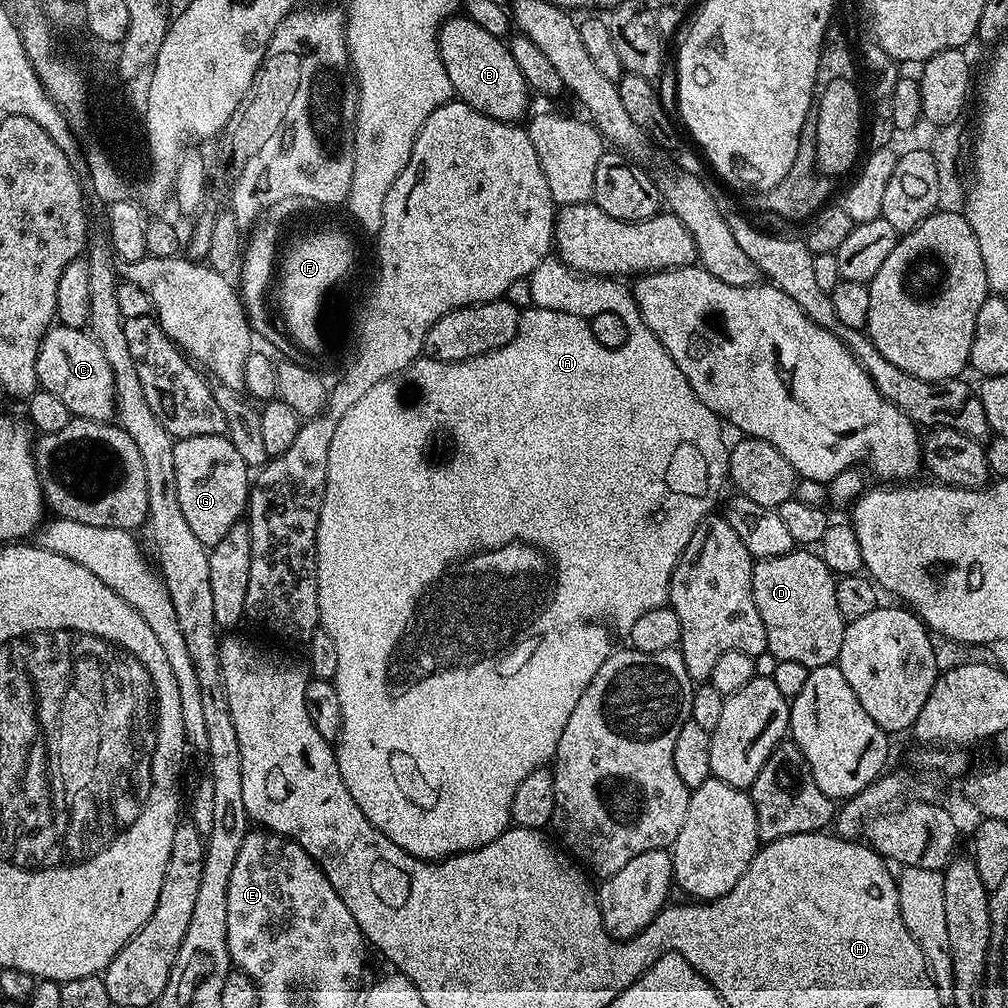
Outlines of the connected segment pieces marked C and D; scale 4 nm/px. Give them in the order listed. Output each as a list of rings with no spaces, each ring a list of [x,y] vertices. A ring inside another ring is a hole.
[[[63,326],[49,328],[36,351],[36,365],[40,388],[66,402],[73,417],[105,422],[115,417],[114,374],[110,362],[106,362],[106,354],[102,354],[102,346],[87,331]]]
[[[793,550],[765,560],[756,560],[752,565],[752,593],[766,630],[767,655],[773,661],[802,662],[802,666],[814,669],[835,664],[842,650],[842,638],[846,621],[838,610],[838,598],[834,598],[837,577],[822,562],[819,554],[812,550]]]

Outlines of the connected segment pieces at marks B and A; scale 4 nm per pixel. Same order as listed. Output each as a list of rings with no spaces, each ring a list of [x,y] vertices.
[[[456,14],[440,27],[440,57],[446,74],[450,74],[453,93],[464,103],[495,120],[520,122],[525,119],[530,89],[501,37],[482,30],[482,26],[467,16]]]
[[[535,306],[525,307],[520,314],[518,330],[506,346],[502,346],[493,352],[487,352],[481,356],[475,356],[469,360],[459,360],[453,364],[438,362],[421,358],[406,370],[402,370],[396,376],[386,378],[378,382],[378,386],[370,386],[354,406],[342,414],[342,418],[335,421],[331,429],[330,458],[328,459],[328,473],[326,474],[326,490],[324,501],[320,511],[320,521],[316,531],[316,577],[318,578],[318,606],[320,607],[320,624],[323,631],[330,634],[334,646],[338,650],[338,670],[336,671],[335,685],[338,690],[338,702],[342,702],[342,726],[340,734],[334,744],[338,770],[342,774],[342,782],[346,782],[346,790],[350,790],[350,798],[358,802],[358,810],[366,814],[366,818],[390,842],[402,846],[411,856],[420,860],[431,860],[439,862],[445,856],[457,856],[459,852],[469,852],[475,848],[486,846],[494,842],[512,824],[512,803],[514,793],[526,774],[545,767],[555,757],[558,750],[558,738],[562,738],[562,730],[566,721],[578,706],[578,698],[582,698],[582,690],[590,686],[594,674],[602,667],[602,662],[617,651],[619,640],[623,641],[630,634],[630,626],[646,614],[646,610],[663,608],[668,604],[668,587],[672,570],[680,561],[680,556],[686,550],[690,538],[694,538],[694,530],[704,520],[705,516],[713,511],[712,503],[720,496],[720,487],[726,484],[728,474],[727,447],[720,450],[720,456],[588,456],[588,448],[596,444],[596,452],[608,444],[608,448],[620,448],[620,452],[704,452],[704,448],[712,448],[712,436],[716,436],[716,444],[726,444],[726,436],[722,431],[722,421],[719,416],[706,407],[694,394],[690,382],[680,374],[678,362],[670,358],[665,348],[651,353],[651,343],[642,342],[639,336],[637,340],[626,340],[620,348],[607,348],[594,338],[592,325],[583,316],[574,314],[562,314],[558,310],[546,310]]]

